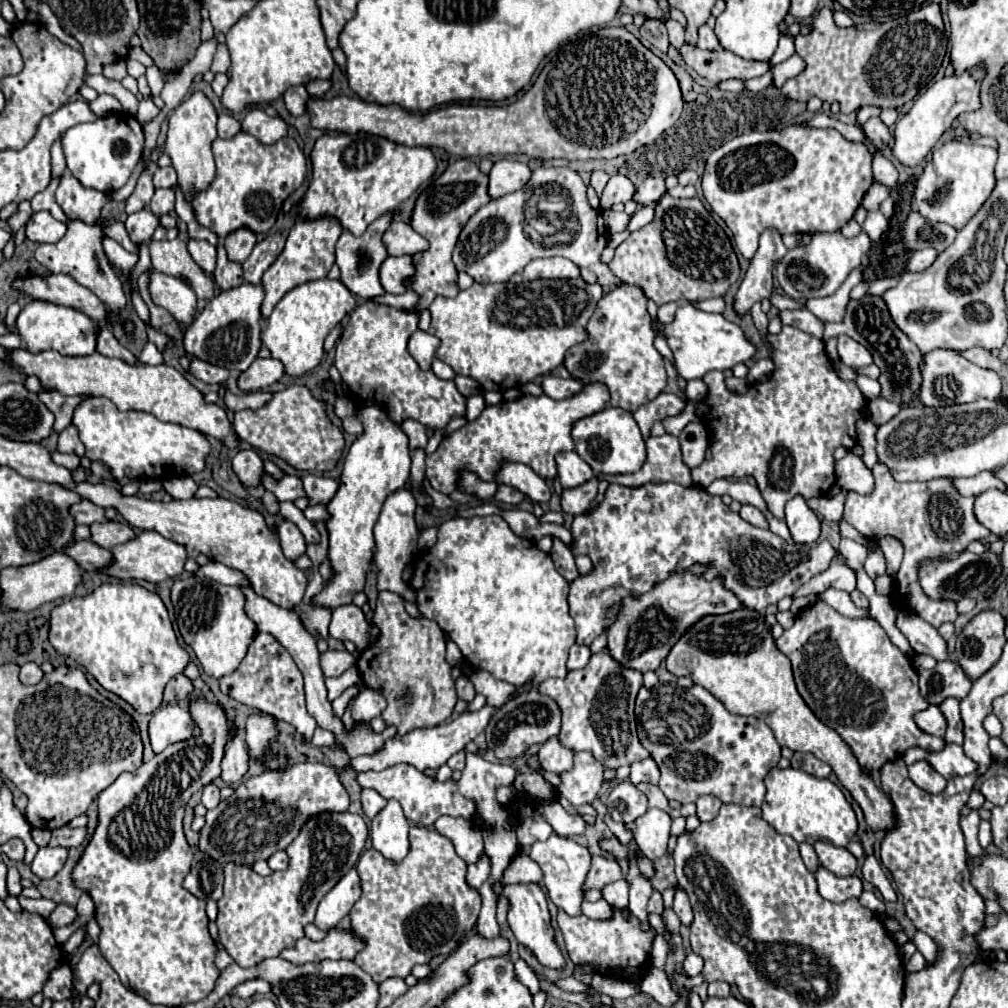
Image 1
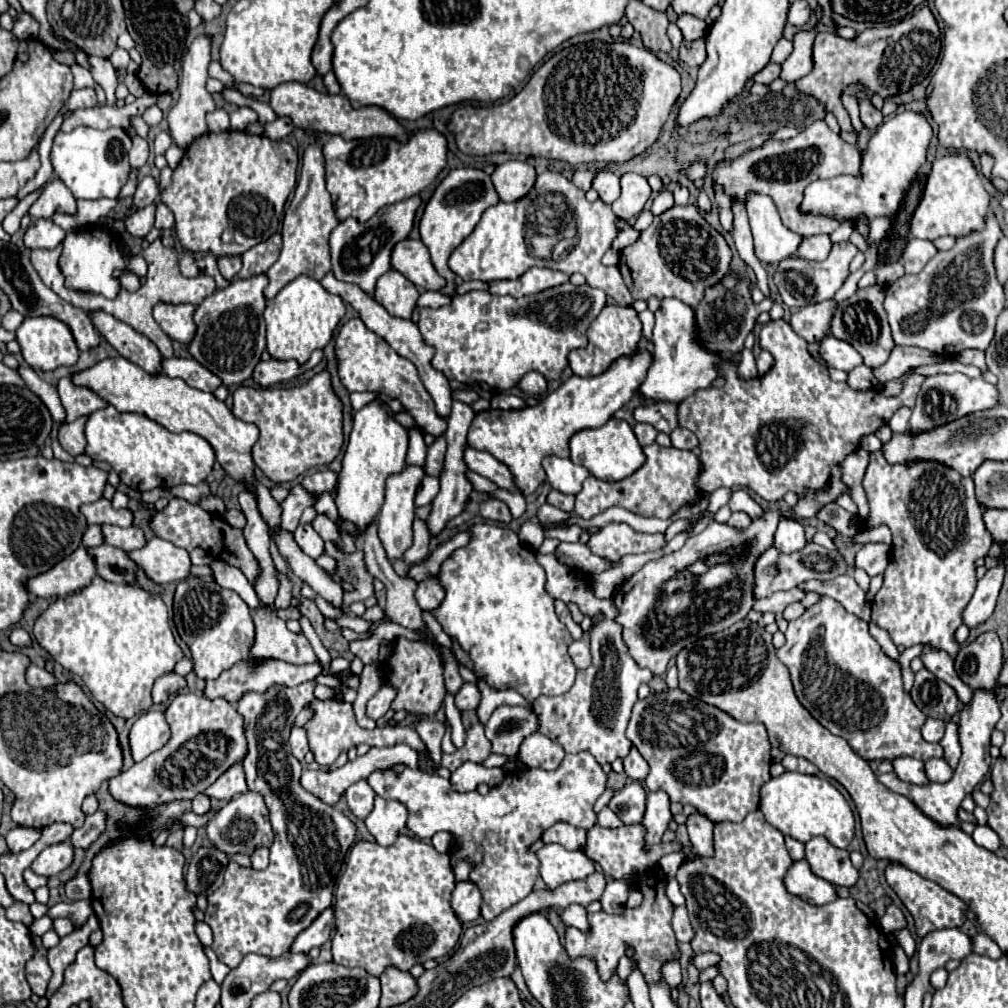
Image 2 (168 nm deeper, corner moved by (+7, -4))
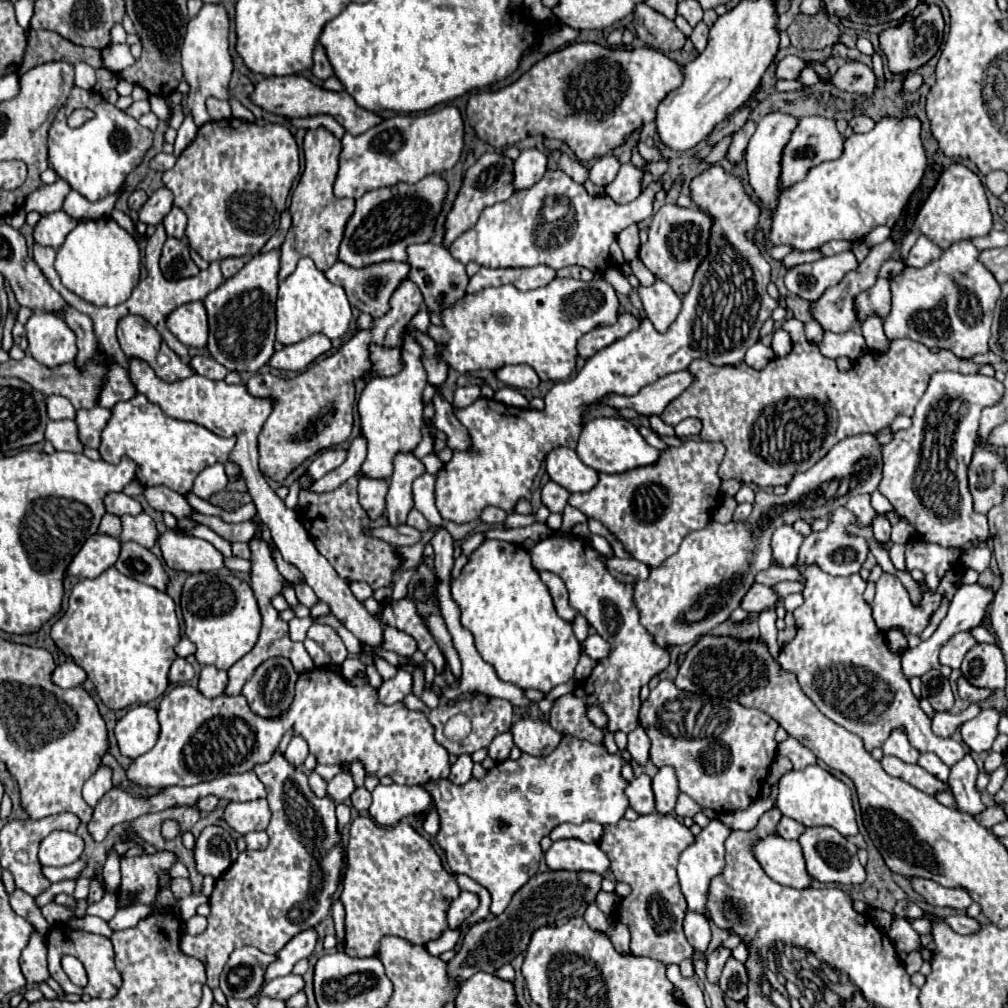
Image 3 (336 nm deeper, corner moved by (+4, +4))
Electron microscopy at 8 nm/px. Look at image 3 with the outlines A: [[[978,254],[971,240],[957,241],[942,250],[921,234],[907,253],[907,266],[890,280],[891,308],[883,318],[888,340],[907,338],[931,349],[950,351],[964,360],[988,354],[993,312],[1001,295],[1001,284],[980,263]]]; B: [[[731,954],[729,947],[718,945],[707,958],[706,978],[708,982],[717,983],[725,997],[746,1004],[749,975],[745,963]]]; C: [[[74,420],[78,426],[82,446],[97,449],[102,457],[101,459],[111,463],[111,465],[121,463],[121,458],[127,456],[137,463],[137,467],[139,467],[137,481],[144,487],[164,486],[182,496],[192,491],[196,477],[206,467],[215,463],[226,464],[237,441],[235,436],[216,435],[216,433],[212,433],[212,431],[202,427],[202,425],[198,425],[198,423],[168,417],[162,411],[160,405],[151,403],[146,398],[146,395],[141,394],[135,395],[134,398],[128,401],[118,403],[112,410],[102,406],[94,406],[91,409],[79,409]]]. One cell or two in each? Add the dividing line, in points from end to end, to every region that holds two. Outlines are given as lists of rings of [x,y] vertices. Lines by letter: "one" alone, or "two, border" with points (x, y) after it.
A: two, border (943, 250), (939, 257), (921, 267), (907, 266)
B: two, border (731, 956), (722, 967), (717, 980), (718, 983)
C: two, border (112, 410), (101, 431), (100, 444), (97, 449)

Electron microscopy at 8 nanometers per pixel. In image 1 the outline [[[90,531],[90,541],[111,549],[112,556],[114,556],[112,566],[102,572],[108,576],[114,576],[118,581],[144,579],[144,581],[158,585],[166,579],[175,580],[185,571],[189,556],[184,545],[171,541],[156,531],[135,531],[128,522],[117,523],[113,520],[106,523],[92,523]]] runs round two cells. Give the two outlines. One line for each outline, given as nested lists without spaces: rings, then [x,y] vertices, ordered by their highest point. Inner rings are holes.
[[[109,520],[106,523],[92,523],[90,531],[90,541],[108,549],[112,549],[121,543],[133,541],[138,533],[128,522],[117,523],[113,520]]]
[[[138,531],[136,538],[128,543],[121,543],[111,549],[114,561],[112,566],[103,570],[104,574],[114,576],[118,581],[133,581],[144,579],[152,584],[161,583],[166,579],[176,579],[185,571],[189,556],[184,545],[171,541],[156,531]]]

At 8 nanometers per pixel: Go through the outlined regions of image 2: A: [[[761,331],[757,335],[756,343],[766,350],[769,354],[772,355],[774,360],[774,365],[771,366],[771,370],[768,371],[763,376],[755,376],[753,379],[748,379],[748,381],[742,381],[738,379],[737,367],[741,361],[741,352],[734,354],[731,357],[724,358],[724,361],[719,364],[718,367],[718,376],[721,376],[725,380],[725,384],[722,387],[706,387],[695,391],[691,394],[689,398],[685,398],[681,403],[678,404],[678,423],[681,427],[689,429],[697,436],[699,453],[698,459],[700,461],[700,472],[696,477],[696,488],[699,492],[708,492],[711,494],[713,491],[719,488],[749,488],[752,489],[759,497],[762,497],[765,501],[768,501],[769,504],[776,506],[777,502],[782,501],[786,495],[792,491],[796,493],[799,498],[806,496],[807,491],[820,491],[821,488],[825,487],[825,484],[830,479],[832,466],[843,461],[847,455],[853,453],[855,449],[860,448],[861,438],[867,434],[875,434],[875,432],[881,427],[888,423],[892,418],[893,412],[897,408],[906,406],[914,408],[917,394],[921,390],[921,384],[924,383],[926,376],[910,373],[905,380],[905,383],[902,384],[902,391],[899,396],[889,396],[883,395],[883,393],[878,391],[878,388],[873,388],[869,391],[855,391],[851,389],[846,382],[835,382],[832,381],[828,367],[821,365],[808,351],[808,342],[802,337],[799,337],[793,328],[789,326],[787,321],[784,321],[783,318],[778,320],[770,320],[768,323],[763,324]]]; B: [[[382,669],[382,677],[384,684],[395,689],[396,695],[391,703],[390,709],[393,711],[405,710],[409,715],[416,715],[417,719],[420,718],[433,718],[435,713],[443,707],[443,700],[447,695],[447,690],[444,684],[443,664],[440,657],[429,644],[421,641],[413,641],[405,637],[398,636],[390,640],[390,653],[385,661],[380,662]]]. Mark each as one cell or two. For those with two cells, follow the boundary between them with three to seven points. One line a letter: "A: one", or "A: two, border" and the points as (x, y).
A: one
B: one

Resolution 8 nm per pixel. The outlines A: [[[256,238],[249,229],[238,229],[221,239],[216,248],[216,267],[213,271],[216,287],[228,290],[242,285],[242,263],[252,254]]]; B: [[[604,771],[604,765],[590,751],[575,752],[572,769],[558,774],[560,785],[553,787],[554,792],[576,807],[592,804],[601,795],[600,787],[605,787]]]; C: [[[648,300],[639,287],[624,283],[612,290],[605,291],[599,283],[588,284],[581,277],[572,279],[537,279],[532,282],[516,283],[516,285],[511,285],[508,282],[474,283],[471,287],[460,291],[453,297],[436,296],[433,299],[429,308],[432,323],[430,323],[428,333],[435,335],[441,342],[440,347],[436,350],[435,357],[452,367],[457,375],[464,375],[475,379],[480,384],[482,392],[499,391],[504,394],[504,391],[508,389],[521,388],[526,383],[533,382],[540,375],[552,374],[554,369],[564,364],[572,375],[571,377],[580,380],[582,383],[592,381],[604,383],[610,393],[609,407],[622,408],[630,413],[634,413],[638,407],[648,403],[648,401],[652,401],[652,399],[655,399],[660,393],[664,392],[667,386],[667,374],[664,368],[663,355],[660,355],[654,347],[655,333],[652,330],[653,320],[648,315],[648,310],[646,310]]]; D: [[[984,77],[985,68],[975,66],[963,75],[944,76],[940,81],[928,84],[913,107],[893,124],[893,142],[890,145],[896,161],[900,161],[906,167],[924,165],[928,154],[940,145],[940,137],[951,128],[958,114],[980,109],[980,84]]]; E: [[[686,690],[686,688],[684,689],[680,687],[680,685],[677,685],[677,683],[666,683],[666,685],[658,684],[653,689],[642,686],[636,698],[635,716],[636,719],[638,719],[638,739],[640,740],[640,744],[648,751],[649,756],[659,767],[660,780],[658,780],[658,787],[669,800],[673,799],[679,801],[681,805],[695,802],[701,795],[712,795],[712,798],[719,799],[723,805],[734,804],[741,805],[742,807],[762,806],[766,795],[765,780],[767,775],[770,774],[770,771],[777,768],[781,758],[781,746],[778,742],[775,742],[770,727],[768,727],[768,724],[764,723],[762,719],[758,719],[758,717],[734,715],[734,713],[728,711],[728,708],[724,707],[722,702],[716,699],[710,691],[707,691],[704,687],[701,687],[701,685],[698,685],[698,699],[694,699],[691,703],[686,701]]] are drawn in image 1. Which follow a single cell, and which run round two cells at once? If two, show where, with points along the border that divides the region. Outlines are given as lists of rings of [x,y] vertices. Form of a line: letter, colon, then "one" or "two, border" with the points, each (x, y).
A: two, border (221, 242), (226, 255), (232, 261), (241, 264)
B: one
C: two, border (605, 291), (586, 324), (587, 337), (577, 342), (565, 354), (563, 363)
D: one
E: one

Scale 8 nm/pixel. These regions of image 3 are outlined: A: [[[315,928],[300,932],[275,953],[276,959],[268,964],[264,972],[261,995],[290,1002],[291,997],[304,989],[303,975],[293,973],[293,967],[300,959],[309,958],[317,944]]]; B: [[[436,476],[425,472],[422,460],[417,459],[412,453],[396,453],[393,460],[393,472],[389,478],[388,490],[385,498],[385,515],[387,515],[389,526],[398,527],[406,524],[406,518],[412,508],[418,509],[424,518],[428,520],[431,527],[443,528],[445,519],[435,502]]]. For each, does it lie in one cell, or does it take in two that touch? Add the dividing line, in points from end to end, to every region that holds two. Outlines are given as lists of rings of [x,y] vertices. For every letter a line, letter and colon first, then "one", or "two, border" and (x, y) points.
A: two, border (292, 973), (289, 972), (285, 975), (276, 976), (263, 988)
B: two, border (424, 473), (412, 483), (412, 502), (415, 507)

